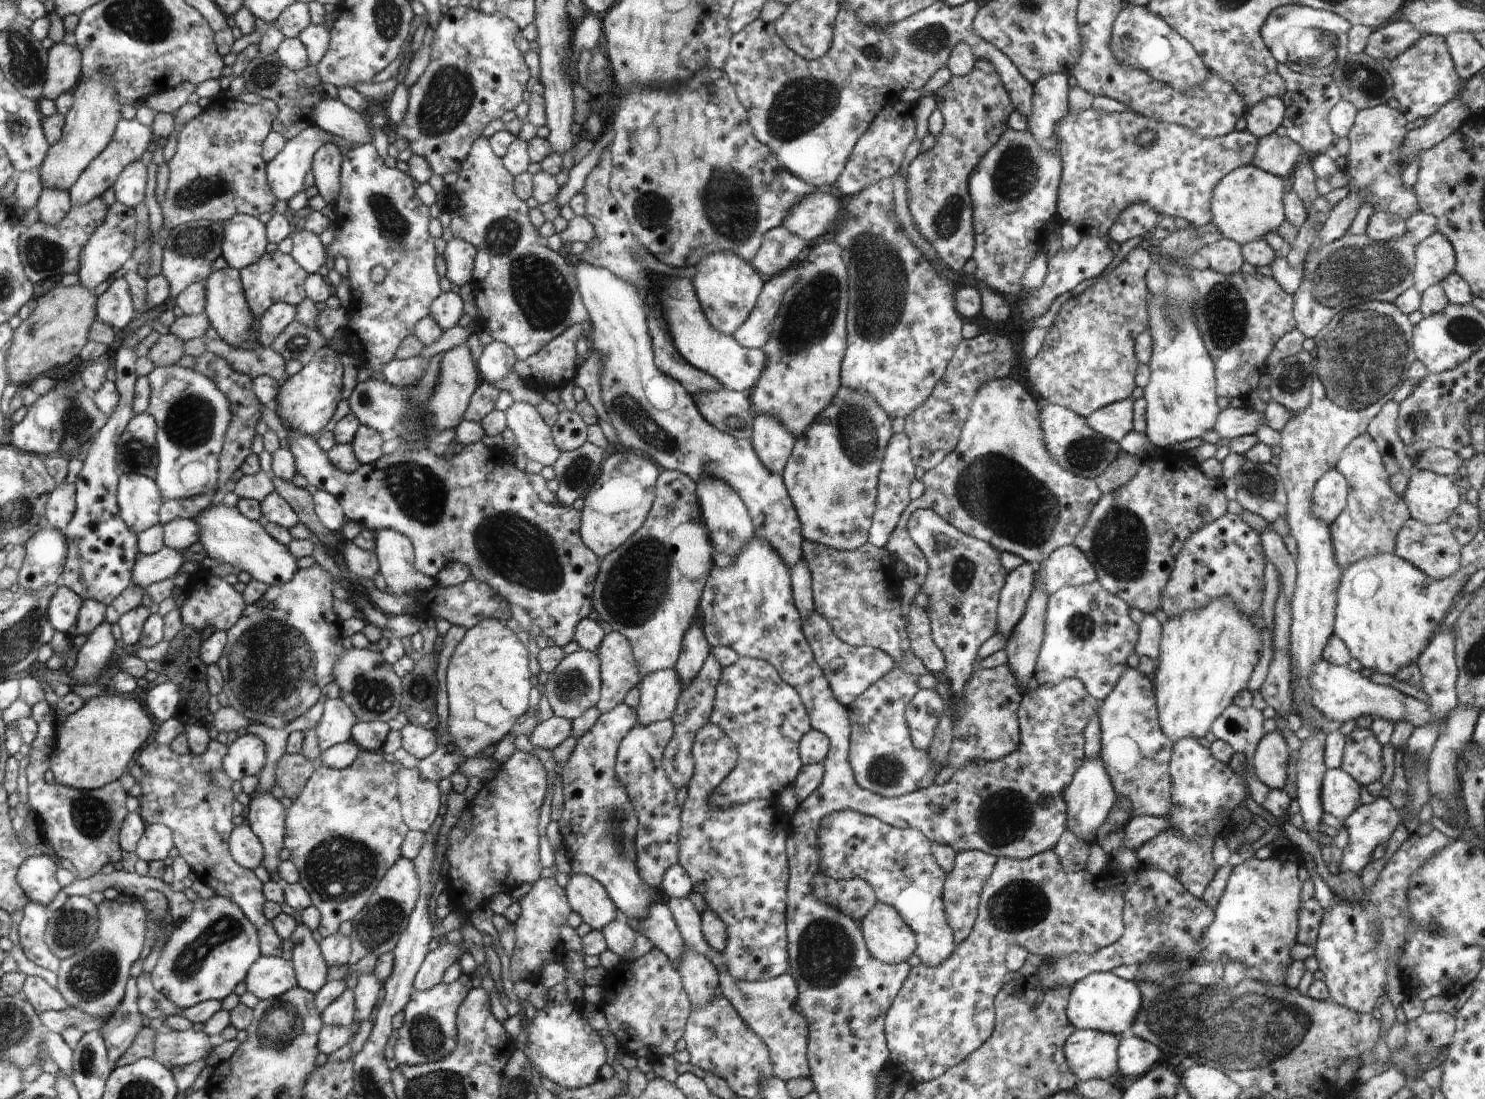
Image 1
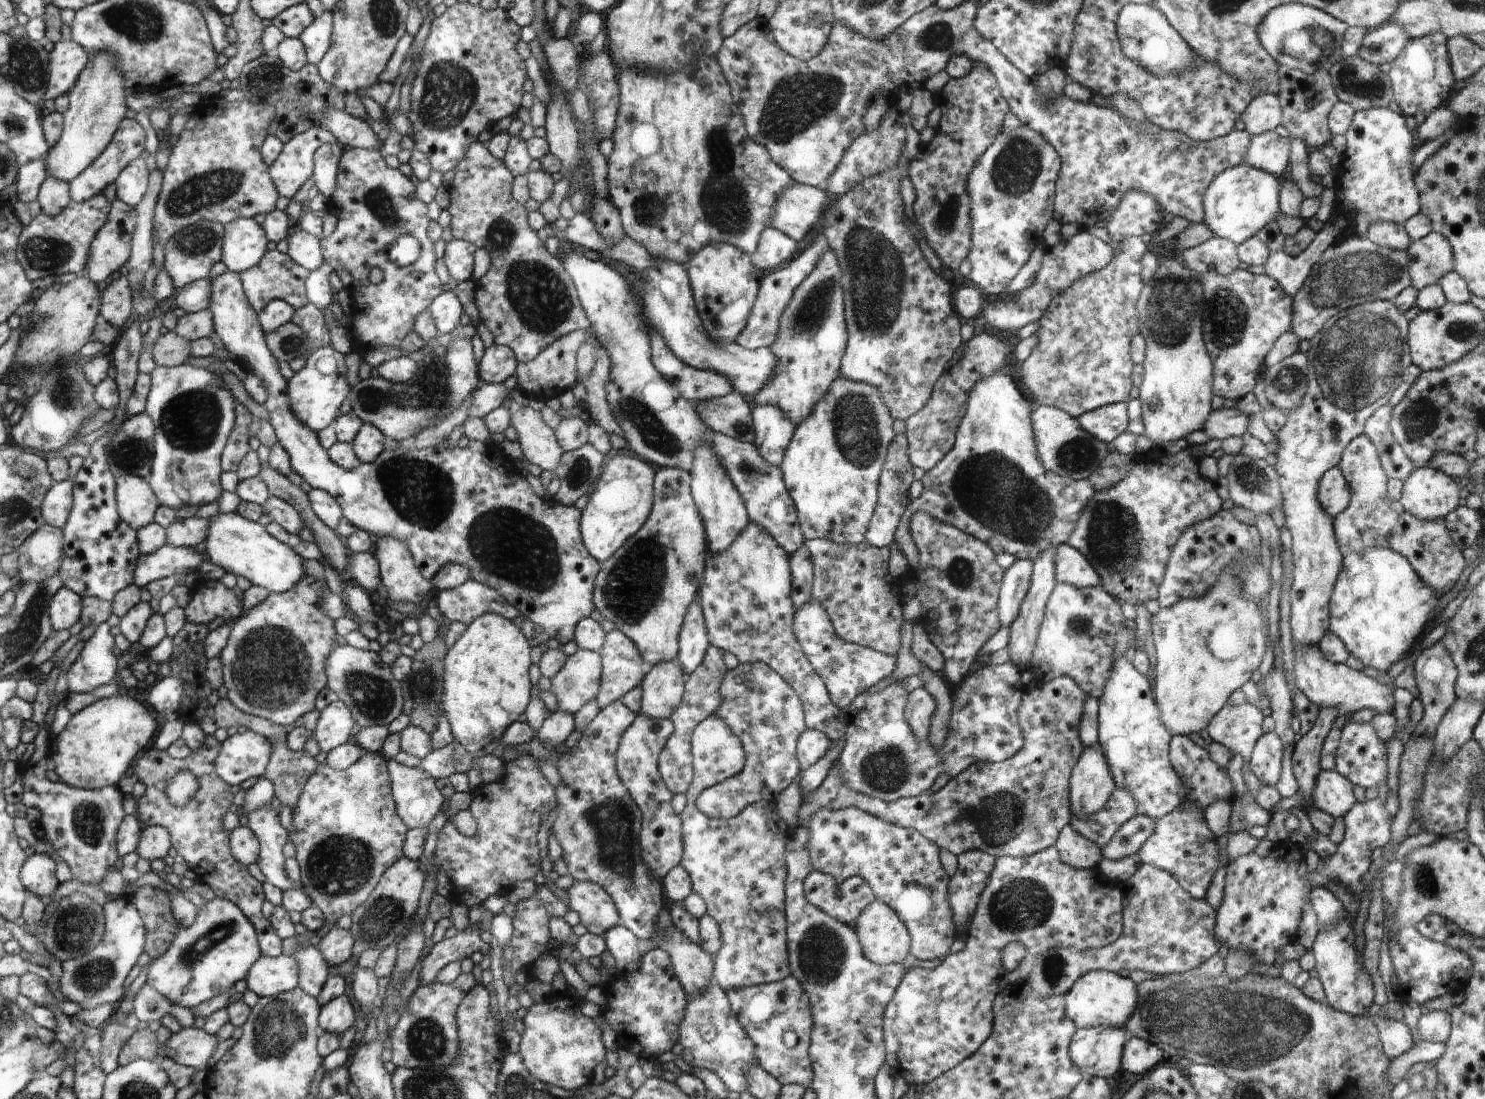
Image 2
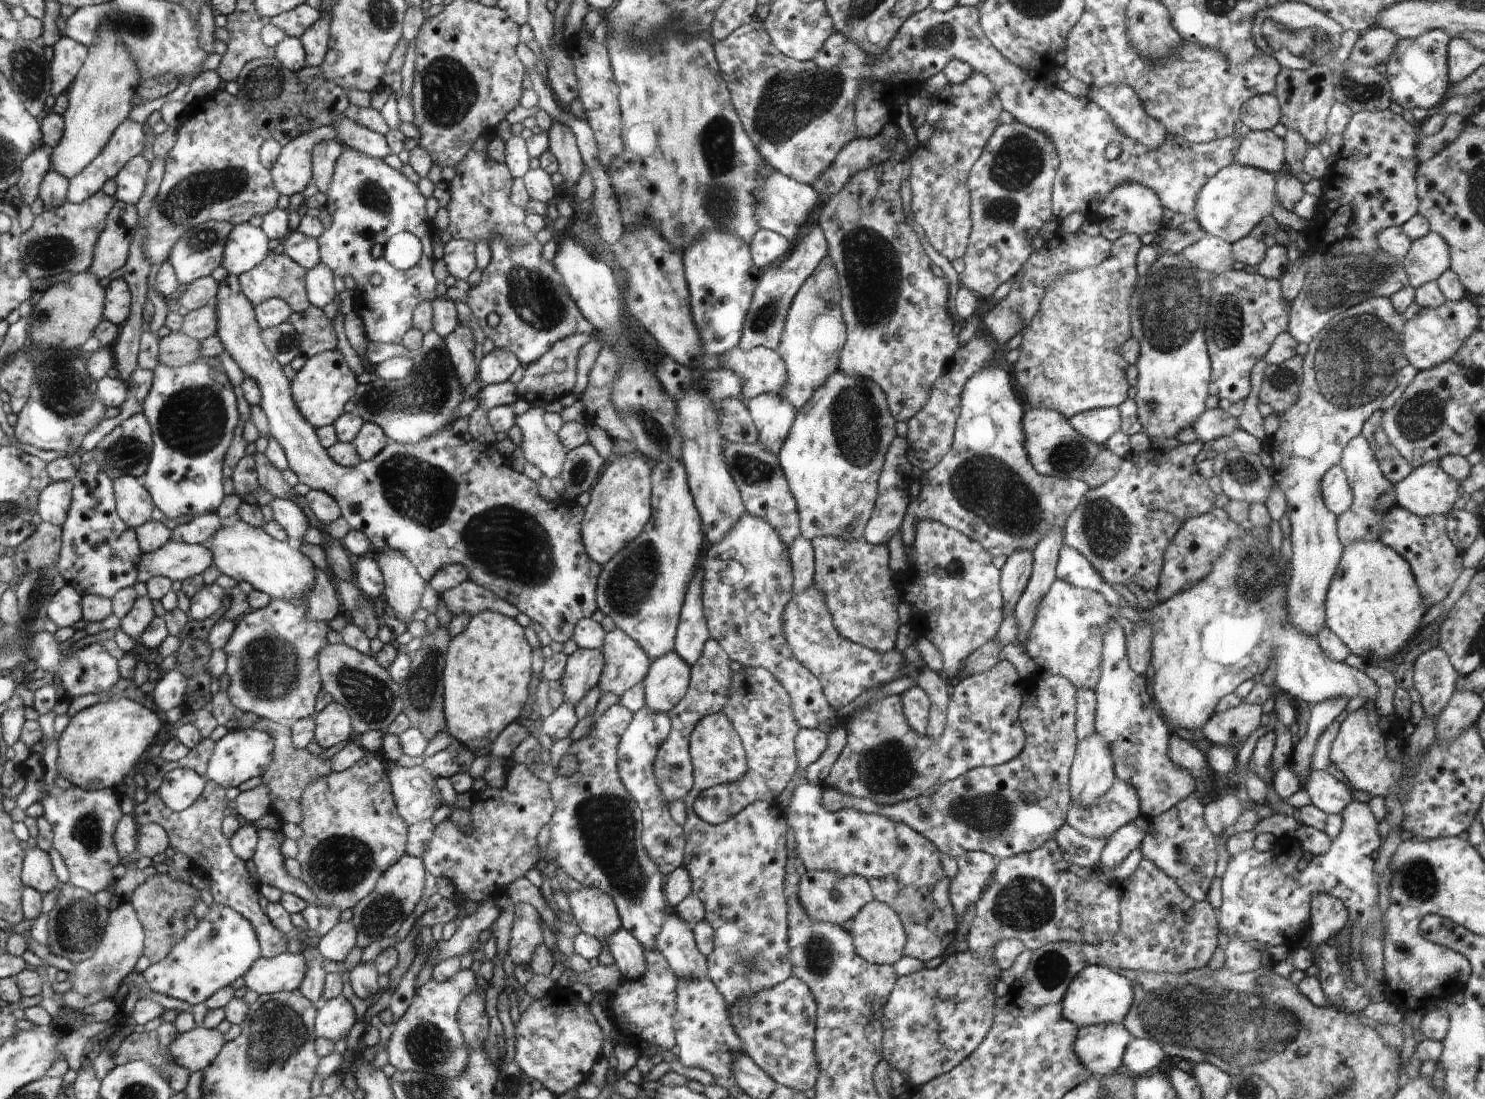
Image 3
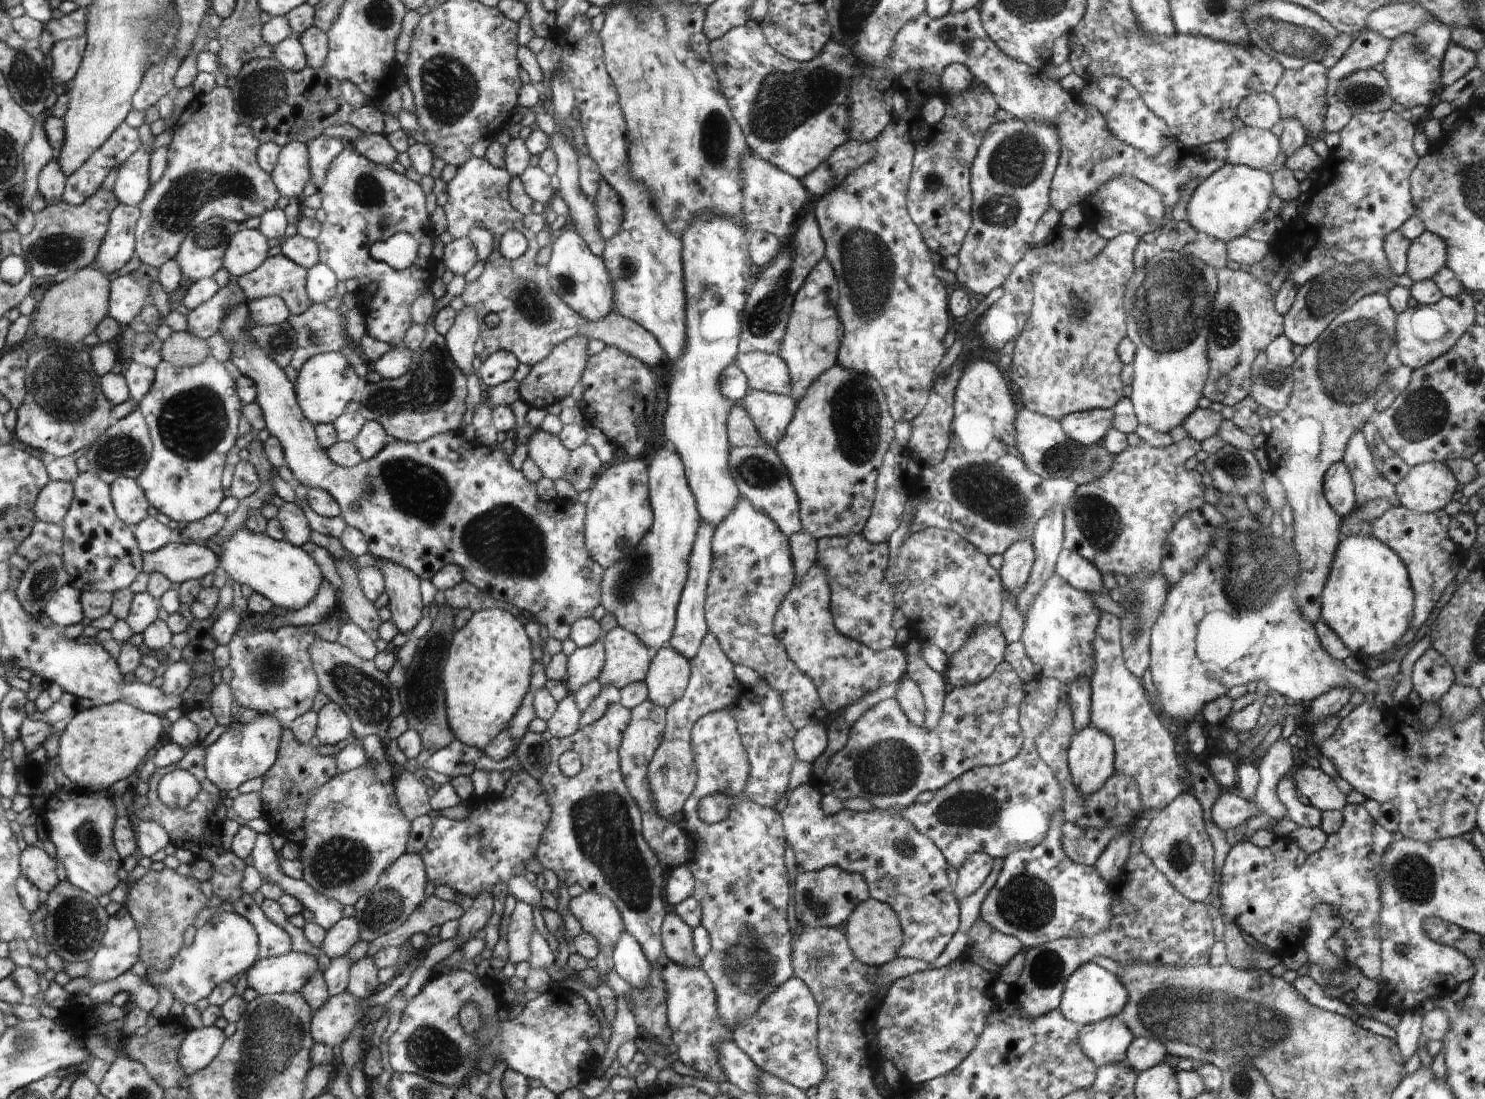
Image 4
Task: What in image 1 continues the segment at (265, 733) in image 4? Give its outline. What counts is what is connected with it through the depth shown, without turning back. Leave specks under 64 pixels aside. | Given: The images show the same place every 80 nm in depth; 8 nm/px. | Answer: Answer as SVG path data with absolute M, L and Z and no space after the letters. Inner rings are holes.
M246 733L243 736L232 736L227 744L228 754L223 760L222 770L234 781L244 776L257 776L266 766L267 749L264 741Z

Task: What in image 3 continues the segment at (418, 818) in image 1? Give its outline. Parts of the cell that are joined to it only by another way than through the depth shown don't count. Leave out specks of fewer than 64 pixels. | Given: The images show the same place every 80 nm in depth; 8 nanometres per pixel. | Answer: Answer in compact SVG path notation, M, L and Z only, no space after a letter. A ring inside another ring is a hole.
M389 762L387 767L398 815L412 825L431 818L441 798L435 778L422 765L407 768Z

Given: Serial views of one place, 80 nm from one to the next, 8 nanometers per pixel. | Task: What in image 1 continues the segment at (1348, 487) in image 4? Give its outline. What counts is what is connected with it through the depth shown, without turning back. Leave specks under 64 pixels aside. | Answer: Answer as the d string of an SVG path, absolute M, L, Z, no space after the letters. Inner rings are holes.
M1336 467L1327 470L1312 493L1313 515L1330 526L1346 506L1348 489L1347 480Z

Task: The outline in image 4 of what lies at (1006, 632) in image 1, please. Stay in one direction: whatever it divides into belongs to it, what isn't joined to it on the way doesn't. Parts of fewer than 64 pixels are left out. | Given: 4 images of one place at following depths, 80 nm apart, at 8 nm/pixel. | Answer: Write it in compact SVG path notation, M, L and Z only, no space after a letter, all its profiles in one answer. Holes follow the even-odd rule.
M1018 540L1002 554L1003 564L999 572L1001 586L1010 594L1019 593L1025 588L1035 562L1032 540Z

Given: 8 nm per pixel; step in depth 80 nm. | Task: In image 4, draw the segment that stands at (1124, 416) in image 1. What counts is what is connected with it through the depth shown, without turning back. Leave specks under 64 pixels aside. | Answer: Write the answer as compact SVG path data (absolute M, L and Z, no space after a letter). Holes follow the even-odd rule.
M1112 409L1088 410L1064 416L1060 420L1060 426L1076 444L1088 447L1102 442L1106 432L1113 428L1112 418Z

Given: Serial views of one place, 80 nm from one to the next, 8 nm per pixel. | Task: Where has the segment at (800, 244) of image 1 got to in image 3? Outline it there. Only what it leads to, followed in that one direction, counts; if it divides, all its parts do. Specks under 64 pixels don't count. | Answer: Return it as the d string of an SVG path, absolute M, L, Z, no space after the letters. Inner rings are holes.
M760 229L760 236L751 242L751 257L758 268L772 266L776 260L788 256L792 250L792 243L780 233Z

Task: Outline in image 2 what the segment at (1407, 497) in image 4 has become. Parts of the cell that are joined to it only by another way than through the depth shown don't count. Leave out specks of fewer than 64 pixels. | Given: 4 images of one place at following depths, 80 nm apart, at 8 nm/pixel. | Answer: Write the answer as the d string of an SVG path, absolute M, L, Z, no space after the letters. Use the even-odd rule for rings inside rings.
M1427 465L1415 468L1405 478L1398 502L1406 513L1433 521L1452 512L1460 504L1460 494L1457 480Z

